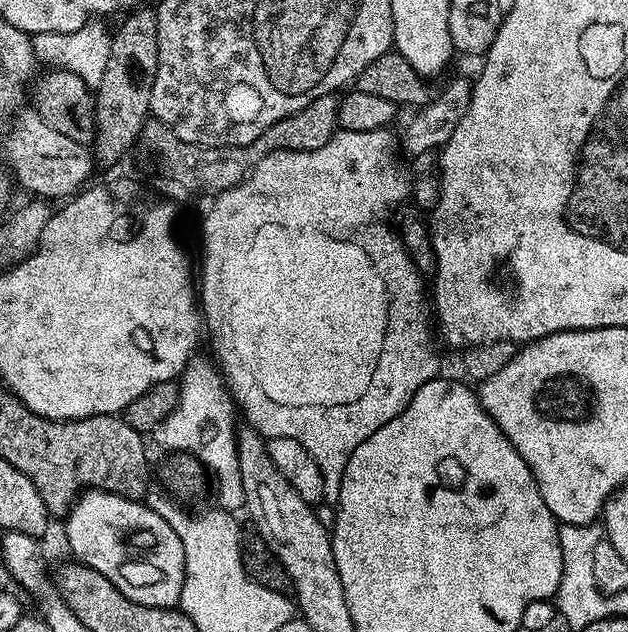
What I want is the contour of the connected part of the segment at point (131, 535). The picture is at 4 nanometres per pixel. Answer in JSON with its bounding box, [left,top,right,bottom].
[64,491,184,607]

